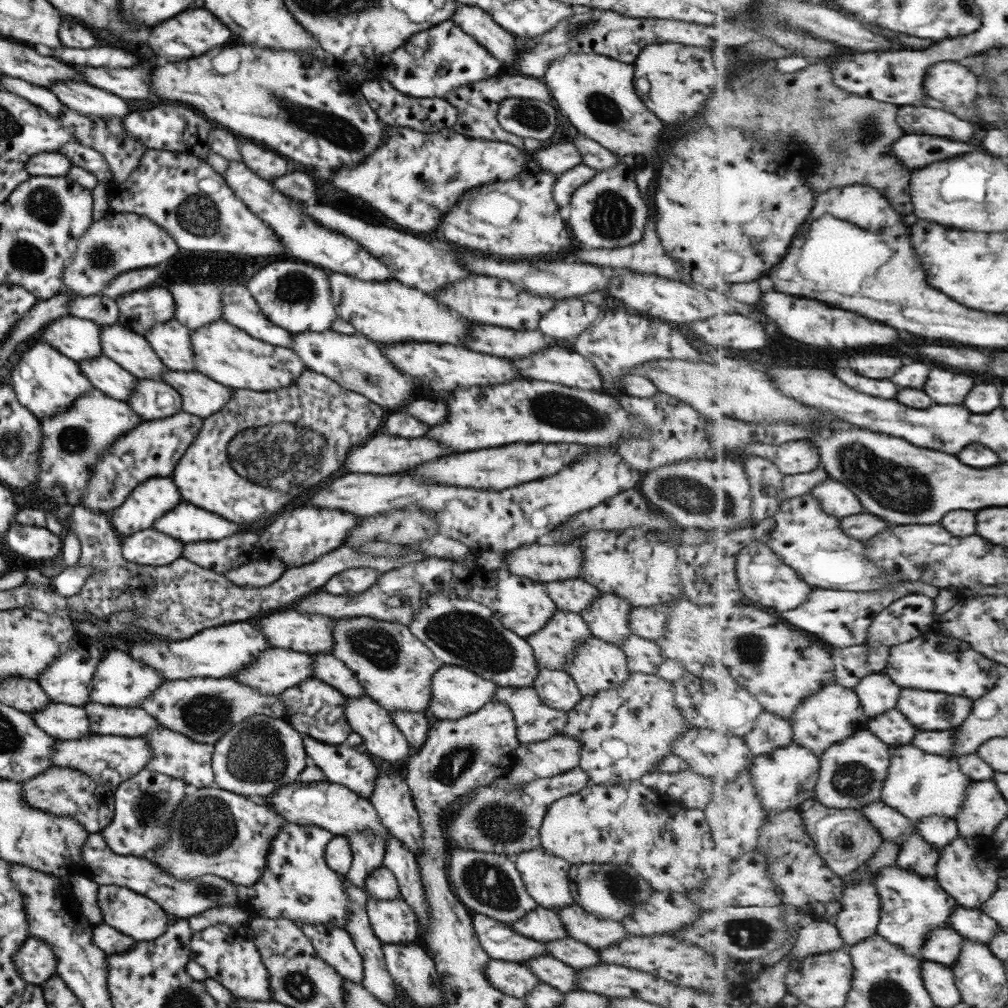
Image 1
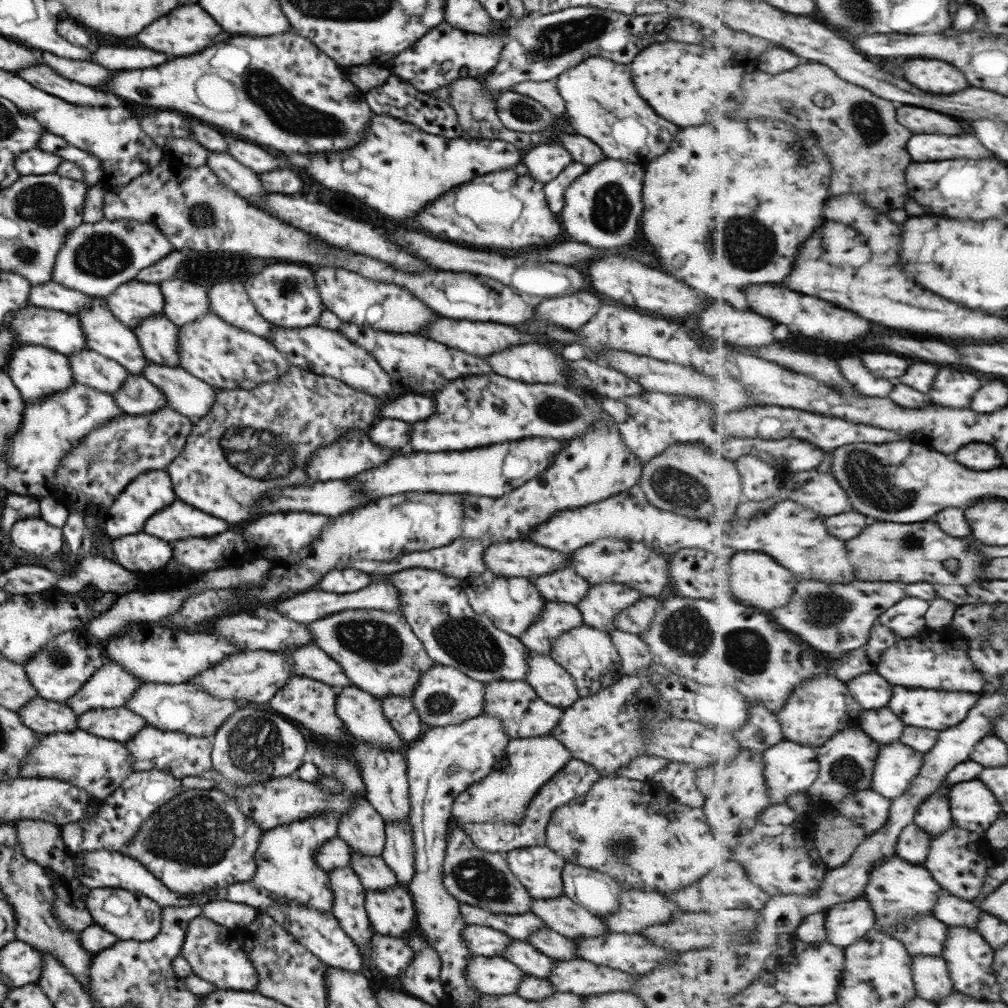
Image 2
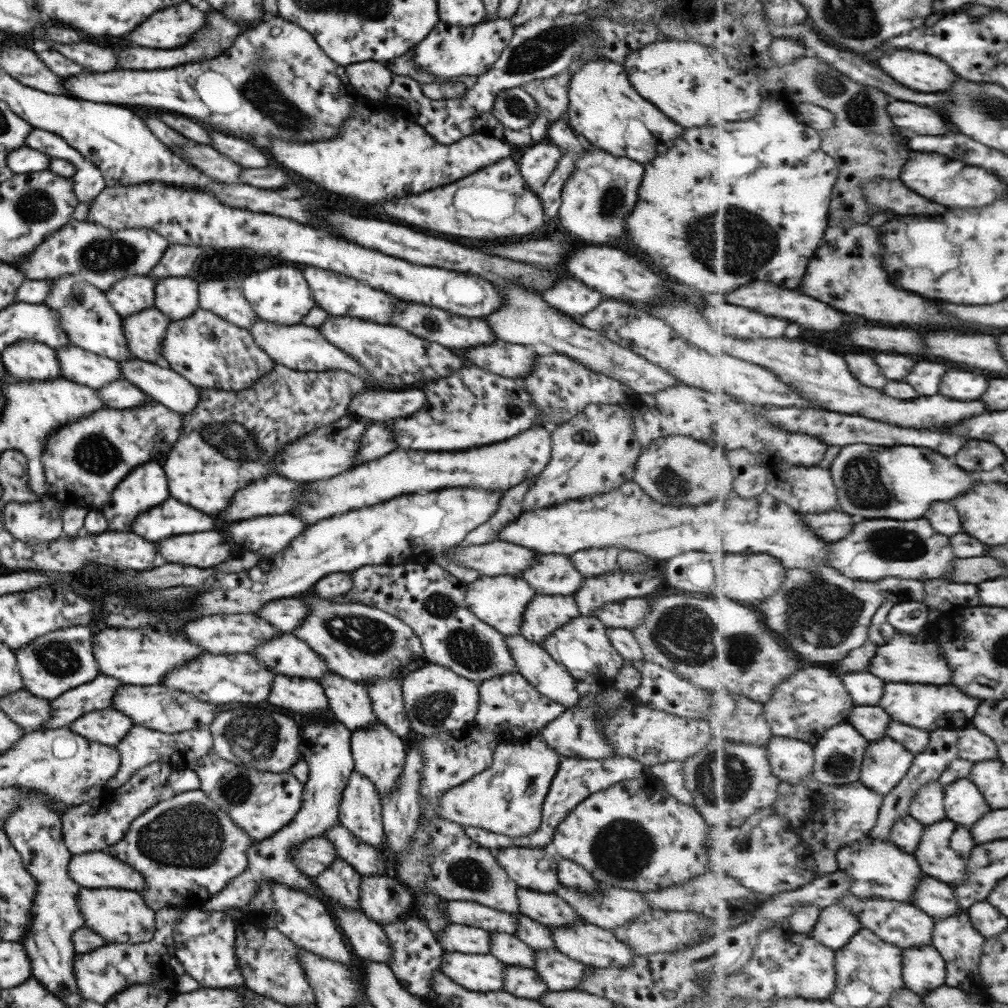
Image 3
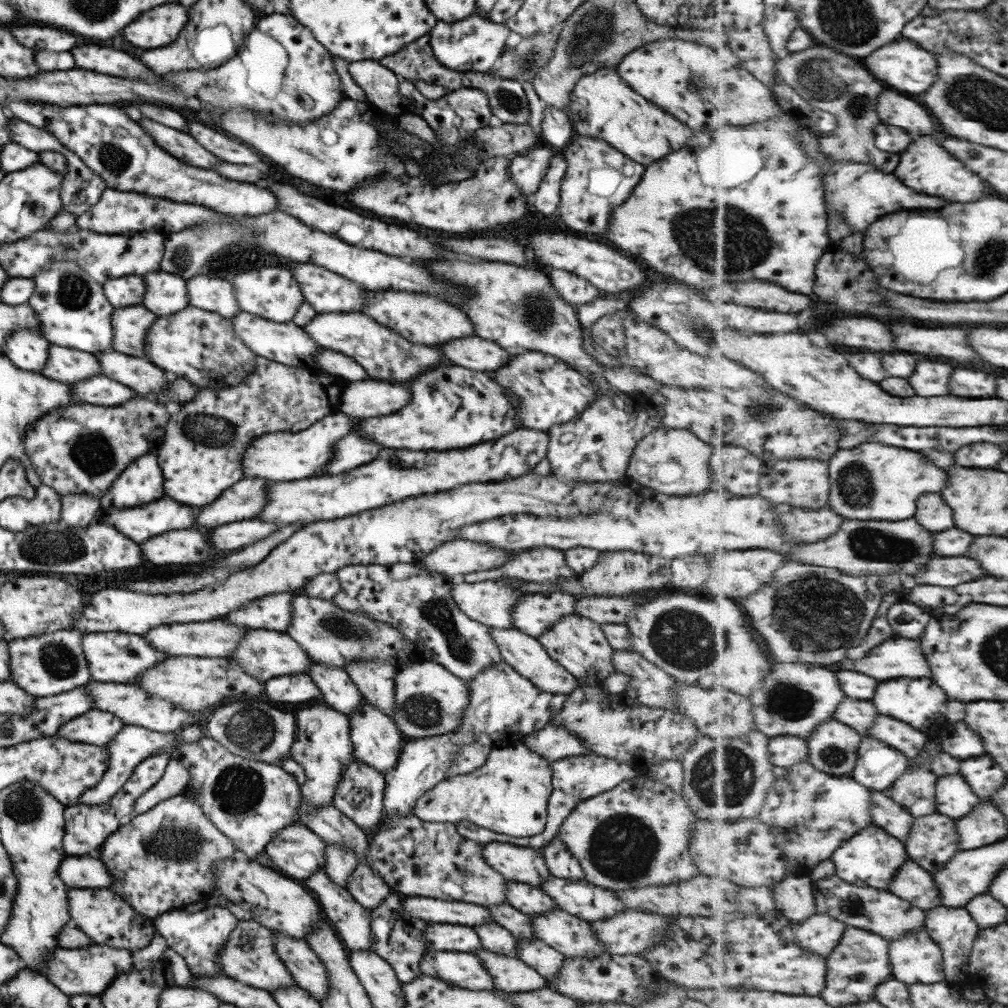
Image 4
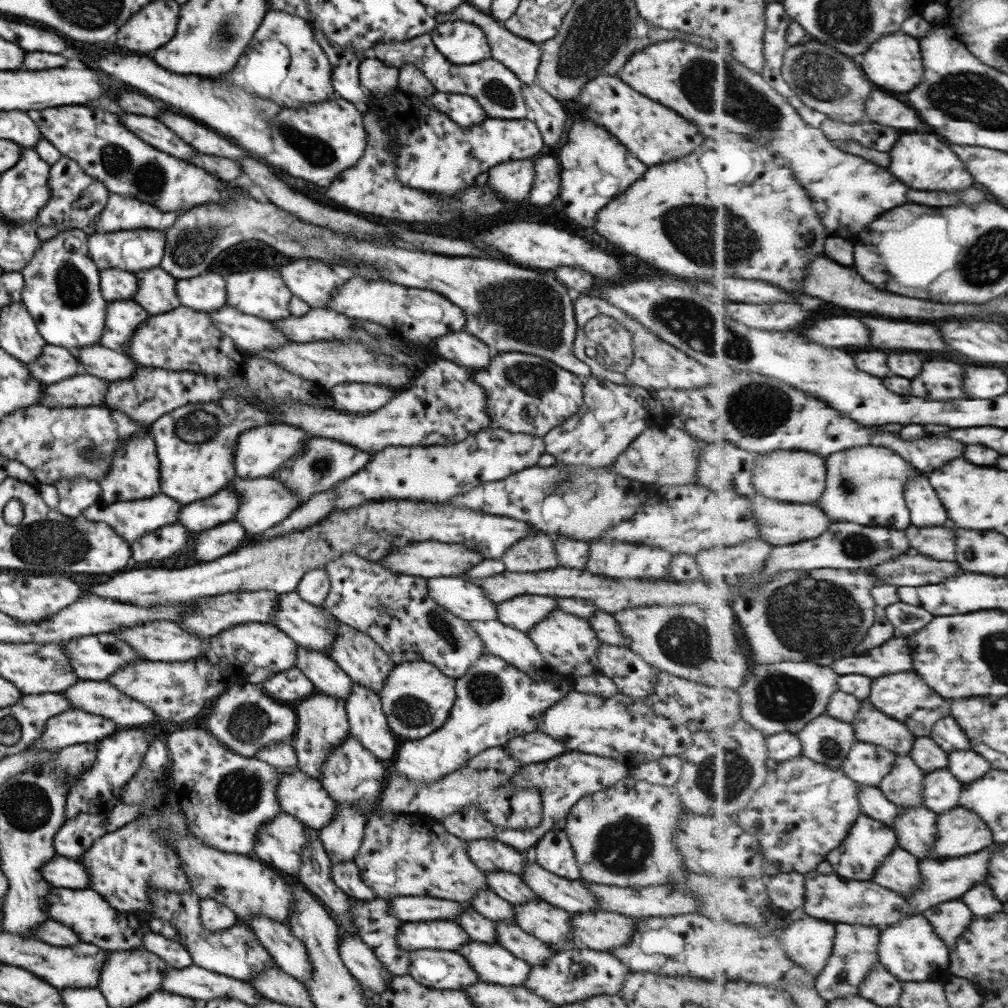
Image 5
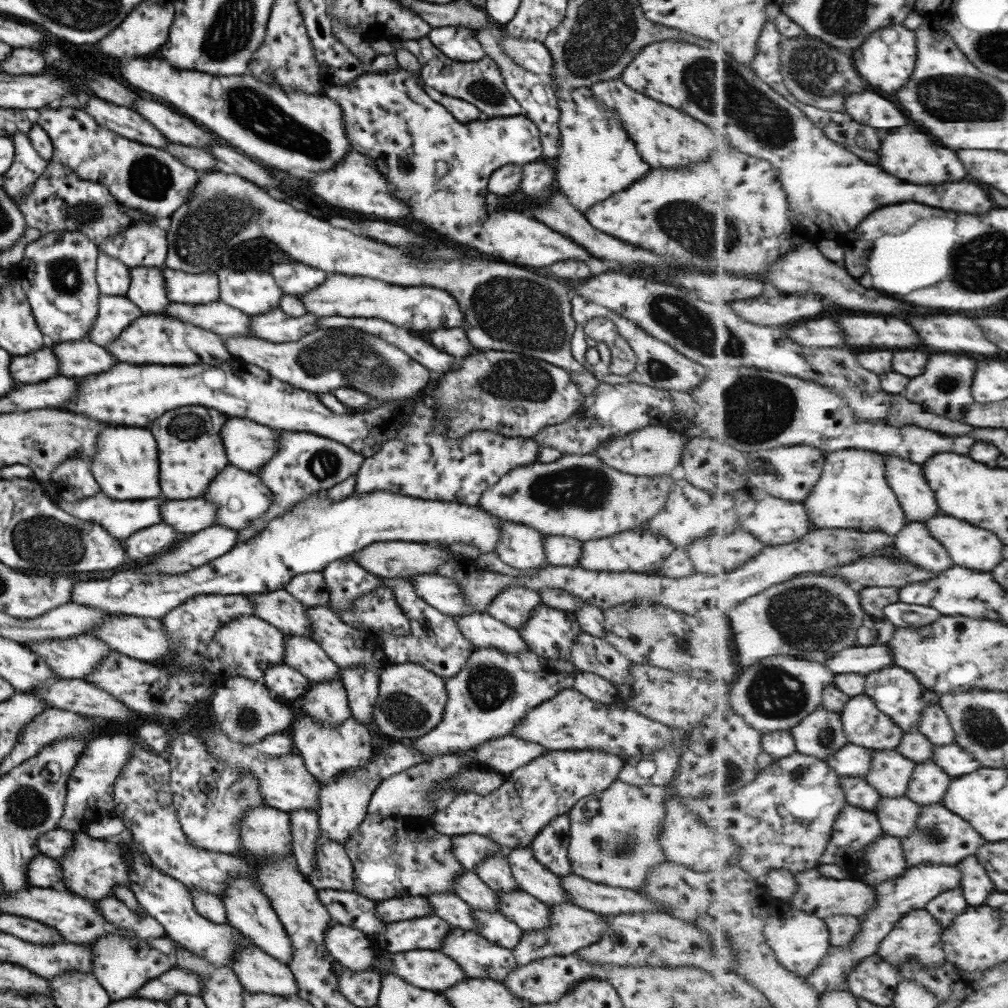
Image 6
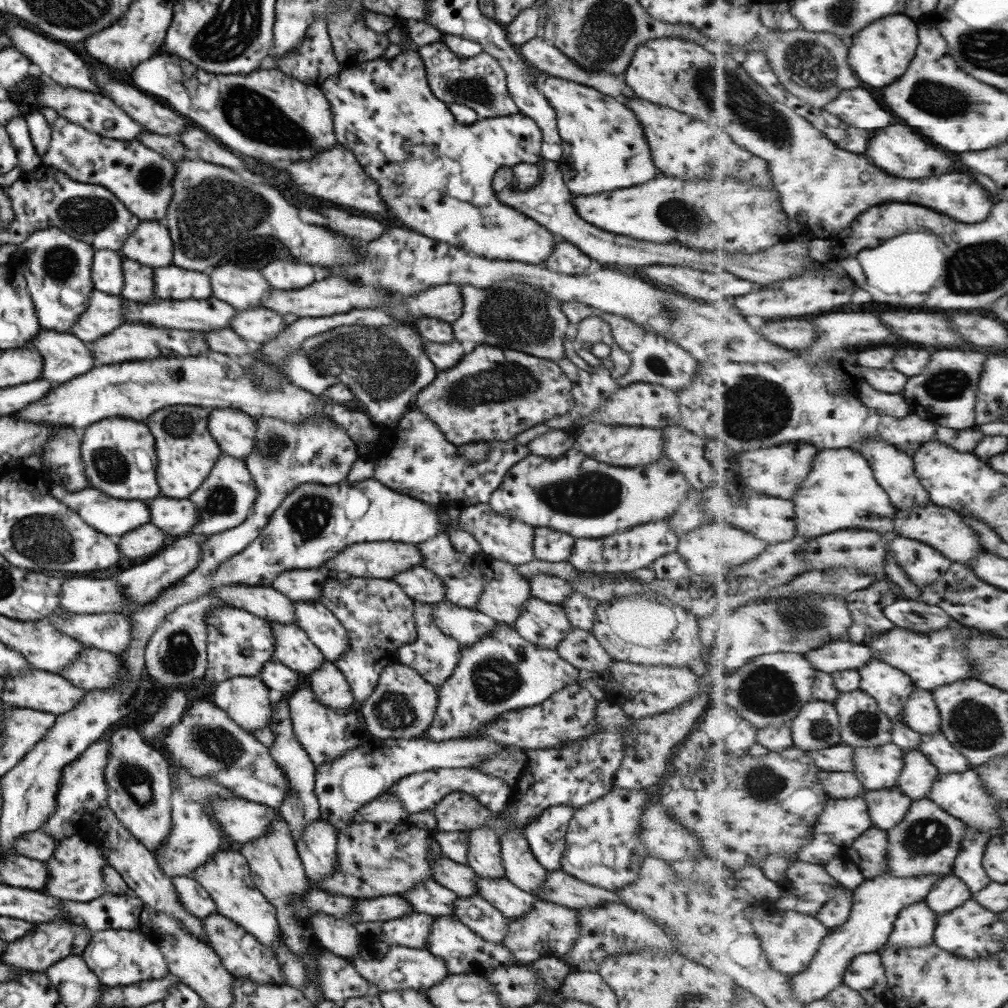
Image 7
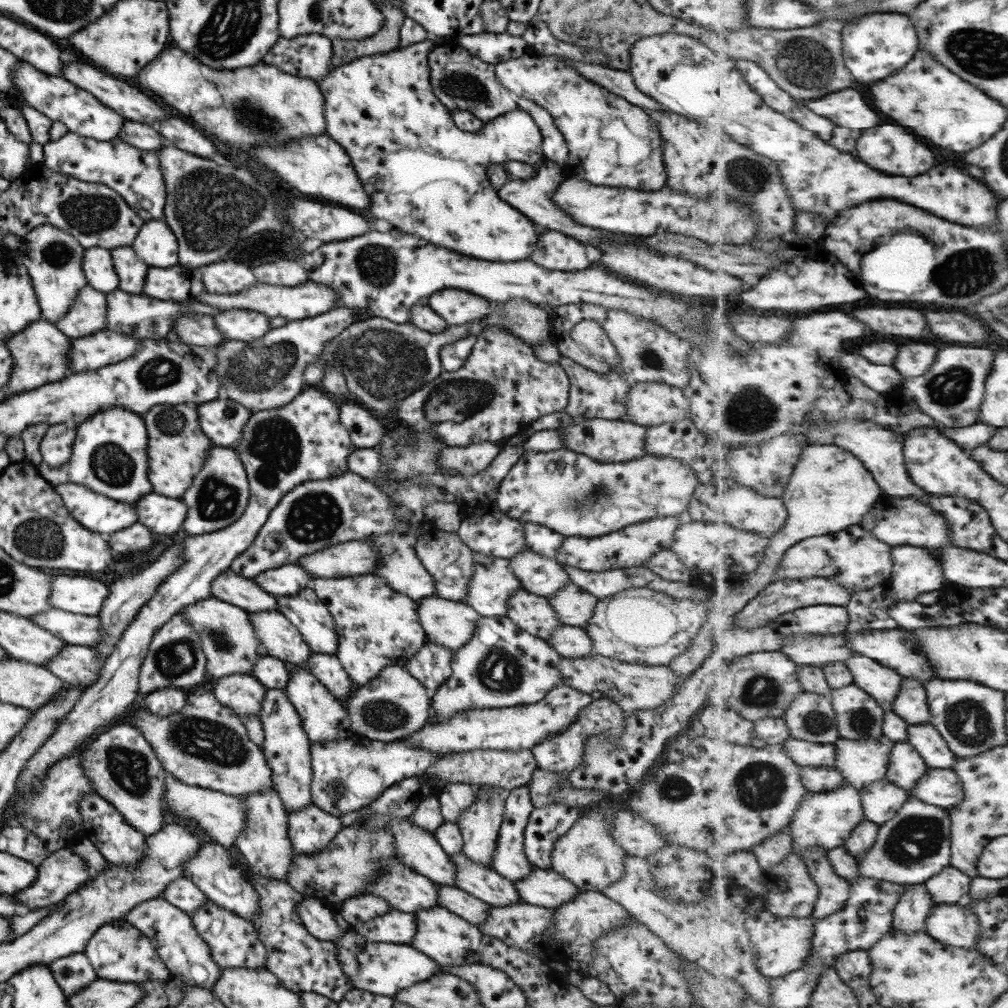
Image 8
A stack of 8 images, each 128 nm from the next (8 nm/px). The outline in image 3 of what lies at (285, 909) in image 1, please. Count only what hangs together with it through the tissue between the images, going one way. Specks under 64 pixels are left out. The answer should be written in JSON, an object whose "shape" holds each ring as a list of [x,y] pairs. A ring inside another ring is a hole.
{"shape":[[[309,720],[300,729],[299,757],[306,762],[307,781],[303,783],[301,806],[289,824],[283,825],[269,838],[253,843],[247,850],[247,866],[240,875],[233,877],[219,892],[211,895],[200,907],[204,911],[223,911],[228,908],[247,905],[256,891],[260,880],[305,891],[309,896],[321,898],[313,877],[305,876],[291,862],[291,850],[299,846],[303,840],[313,837],[323,837],[324,832],[338,823],[338,806],[341,793],[347,785],[347,780],[353,771],[353,761],[350,754],[350,732],[339,722],[323,722]]]}

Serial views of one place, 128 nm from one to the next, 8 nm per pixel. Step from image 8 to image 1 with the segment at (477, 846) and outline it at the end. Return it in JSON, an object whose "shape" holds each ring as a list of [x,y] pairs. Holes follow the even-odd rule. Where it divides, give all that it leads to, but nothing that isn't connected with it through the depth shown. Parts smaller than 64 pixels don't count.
{"shape":[[[575,903],[557,907],[555,911],[569,938],[596,951],[614,946],[630,936],[620,921],[595,918]]]}

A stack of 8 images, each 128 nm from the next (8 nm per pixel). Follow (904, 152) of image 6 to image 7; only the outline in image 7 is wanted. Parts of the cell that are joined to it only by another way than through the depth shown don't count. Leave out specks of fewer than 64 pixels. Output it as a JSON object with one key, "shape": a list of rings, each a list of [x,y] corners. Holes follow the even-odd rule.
{"shape":[[[897,124],[897,126],[887,126],[877,130],[877,134],[869,142],[867,154],[873,158],[875,164],[879,164],[879,168],[891,172],[893,176],[929,178],[929,176],[947,174],[953,168],[953,160],[949,154],[929,146],[929,142],[925,142],[919,134],[913,134],[913,128],[907,124]]]}

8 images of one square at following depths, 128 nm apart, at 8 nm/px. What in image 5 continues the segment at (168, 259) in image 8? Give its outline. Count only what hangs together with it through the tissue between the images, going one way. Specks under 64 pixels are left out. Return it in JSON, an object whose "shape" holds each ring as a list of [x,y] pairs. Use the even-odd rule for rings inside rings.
{"shape":[[[135,229],[131,231],[92,233],[87,236],[87,258],[95,264],[97,272],[115,268],[135,273],[159,267],[164,250],[164,233],[159,230]]]}

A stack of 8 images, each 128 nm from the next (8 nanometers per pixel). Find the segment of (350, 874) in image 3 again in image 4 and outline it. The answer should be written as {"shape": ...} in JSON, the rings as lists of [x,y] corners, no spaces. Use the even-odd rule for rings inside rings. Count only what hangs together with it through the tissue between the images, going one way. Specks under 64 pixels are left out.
{"shape":[[[339,844],[325,845],[325,860],[323,870],[329,880],[344,888],[349,874],[358,865],[353,852]]]}

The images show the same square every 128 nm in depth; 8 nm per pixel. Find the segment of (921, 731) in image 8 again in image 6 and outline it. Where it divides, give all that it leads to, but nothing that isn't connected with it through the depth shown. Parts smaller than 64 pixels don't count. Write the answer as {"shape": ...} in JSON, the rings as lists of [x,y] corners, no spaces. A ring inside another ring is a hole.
{"shape":[[[956,743],[935,745],[934,761],[942,765],[952,778],[971,775],[971,772],[977,772],[983,767],[979,760],[975,760],[973,755]]]}

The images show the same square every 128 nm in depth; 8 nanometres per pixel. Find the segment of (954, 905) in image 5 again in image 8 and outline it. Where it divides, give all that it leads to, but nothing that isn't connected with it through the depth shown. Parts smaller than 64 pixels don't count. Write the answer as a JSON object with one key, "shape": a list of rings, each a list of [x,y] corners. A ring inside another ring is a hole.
{"shape":[[[953,865],[945,867],[924,885],[937,905],[962,904],[968,898],[972,878]]]}

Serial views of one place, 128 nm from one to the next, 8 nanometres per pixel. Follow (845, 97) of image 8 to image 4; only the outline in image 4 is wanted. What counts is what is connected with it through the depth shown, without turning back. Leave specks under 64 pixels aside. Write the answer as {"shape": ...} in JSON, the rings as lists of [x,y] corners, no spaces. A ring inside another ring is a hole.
{"shape":[[[883,92],[878,100],[878,113],[885,124],[901,126],[909,134],[935,134],[937,124],[933,116],[919,102],[899,96],[897,92]]]}

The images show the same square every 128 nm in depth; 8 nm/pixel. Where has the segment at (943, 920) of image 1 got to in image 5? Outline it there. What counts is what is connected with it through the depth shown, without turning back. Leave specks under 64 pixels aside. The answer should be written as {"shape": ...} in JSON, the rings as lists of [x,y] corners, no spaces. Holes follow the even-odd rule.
{"shape":[[[861,814],[844,841],[839,848],[831,852],[827,861],[833,865],[839,876],[858,881],[873,880],[876,868],[893,854],[895,848],[900,847],[893,827],[865,814]]]}

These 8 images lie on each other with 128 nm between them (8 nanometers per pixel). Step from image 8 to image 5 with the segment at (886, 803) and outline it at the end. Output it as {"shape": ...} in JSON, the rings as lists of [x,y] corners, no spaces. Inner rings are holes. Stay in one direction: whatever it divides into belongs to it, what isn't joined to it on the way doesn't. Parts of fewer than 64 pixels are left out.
{"shape":[[[923,805],[899,807],[893,824],[899,846],[920,861],[933,859],[931,848],[937,844],[938,813]]]}

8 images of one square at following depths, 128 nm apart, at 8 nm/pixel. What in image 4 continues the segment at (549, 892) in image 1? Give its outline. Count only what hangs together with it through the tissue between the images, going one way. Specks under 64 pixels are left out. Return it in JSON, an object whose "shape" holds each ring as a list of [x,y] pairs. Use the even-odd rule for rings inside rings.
{"shape":[[[489,843],[483,845],[483,861],[490,866],[495,872],[498,872],[505,881],[523,883],[534,887],[546,881],[549,871],[543,862],[541,852],[535,852],[535,849],[513,846],[511,844]]]}

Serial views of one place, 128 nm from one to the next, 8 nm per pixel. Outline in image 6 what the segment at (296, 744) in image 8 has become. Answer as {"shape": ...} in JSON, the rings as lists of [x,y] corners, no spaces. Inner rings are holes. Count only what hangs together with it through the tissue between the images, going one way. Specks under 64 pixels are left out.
{"shape":[[[299,809],[289,811],[289,824],[291,833],[291,854],[294,857],[297,868],[305,877],[315,866],[315,846],[318,829],[318,816],[313,809]]]}

